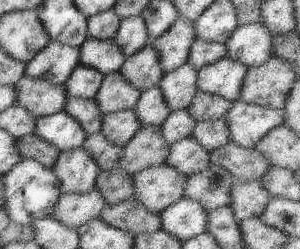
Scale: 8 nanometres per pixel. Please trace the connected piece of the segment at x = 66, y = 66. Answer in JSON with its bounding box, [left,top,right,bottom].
[25,40,79,85]

